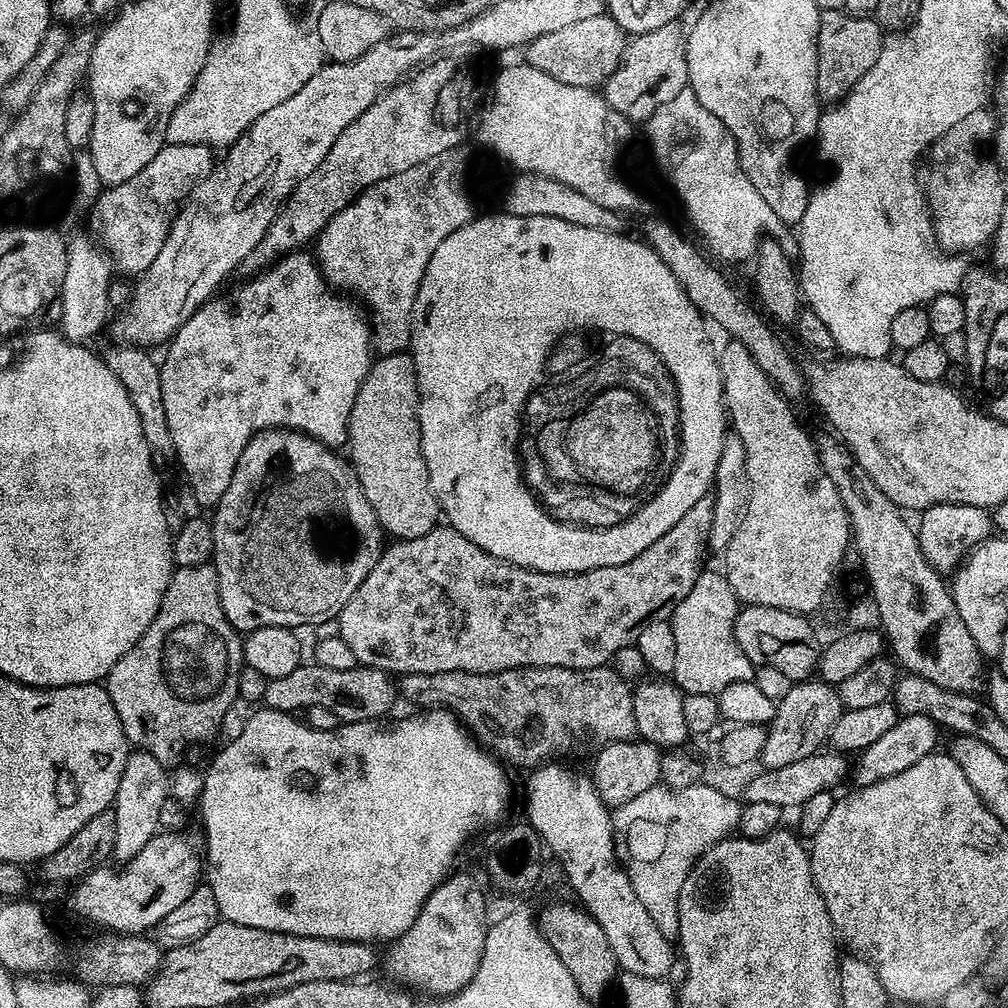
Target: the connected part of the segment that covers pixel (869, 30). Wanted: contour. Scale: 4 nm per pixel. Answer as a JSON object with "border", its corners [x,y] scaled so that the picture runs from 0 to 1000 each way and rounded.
{"border":[[[816,9],[812,30],[812,81],[810,91],[817,101],[832,101],[871,62],[875,47],[875,29],[868,19],[857,16],[844,16],[841,10]]]}

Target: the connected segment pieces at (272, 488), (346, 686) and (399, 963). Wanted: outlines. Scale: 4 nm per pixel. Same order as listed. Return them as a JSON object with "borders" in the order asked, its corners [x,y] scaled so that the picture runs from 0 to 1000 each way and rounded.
{"borders":[[[[264,425],[255,429],[250,438],[240,446],[236,458],[232,462],[232,470],[228,474],[228,482],[224,482],[224,490],[212,501],[214,513],[209,513],[212,544],[209,559],[216,569],[216,585],[220,605],[228,617],[228,621],[239,629],[250,627],[260,621],[280,621],[298,625],[301,619],[321,619],[324,615],[332,616],[337,606],[347,597],[351,585],[363,577],[363,569],[371,565],[379,547],[377,532],[379,525],[367,498],[363,498],[363,490],[359,490],[359,482],[353,473],[348,459],[336,447],[330,446],[317,437],[289,425]]],[[[299,657],[292,665],[288,665],[288,669],[266,676],[261,697],[287,708],[297,707],[310,700],[319,700],[333,708],[337,715],[350,718],[384,711],[384,706],[393,698],[393,690],[395,694],[394,676],[378,663],[354,661],[347,665],[323,665],[323,661],[313,657]]],[[[449,867],[427,887],[415,911],[411,911],[411,919],[386,939],[385,964],[402,981],[414,980],[426,984],[429,990],[449,988],[470,970],[474,954],[478,954],[485,920],[484,897],[475,875],[468,869]]]]}

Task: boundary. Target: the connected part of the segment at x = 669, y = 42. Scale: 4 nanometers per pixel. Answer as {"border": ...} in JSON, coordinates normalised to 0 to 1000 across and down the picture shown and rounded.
{"border":[[[672,22],[653,26],[653,30],[627,36],[622,41],[613,69],[597,85],[599,100],[622,119],[642,121],[653,105],[665,101],[665,97],[673,97],[676,89],[683,86],[681,28],[677,25]]]}

